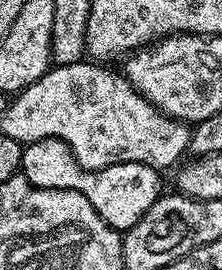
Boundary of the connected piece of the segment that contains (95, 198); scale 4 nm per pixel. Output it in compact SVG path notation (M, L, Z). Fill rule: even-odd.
M33 141L22 151L21 176L27 177L37 189L75 189L92 203L92 207L114 229L125 231L132 228L160 196L159 170L151 165L125 161L110 165L107 169L85 171L79 168L63 141Z

